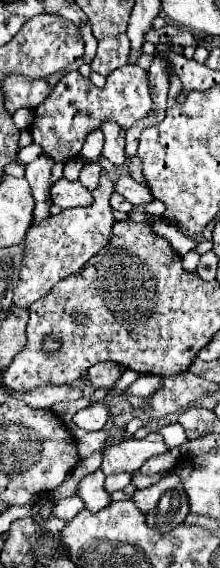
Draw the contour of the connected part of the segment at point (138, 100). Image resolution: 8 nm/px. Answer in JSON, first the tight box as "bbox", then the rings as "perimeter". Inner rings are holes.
{"bbox":[31,64,151,164],"perimeter":[[[127,64],[107,76],[107,84],[97,88],[89,78],[83,78],[79,72],[67,72],[53,92],[35,110],[35,120],[31,124],[33,142],[37,142],[45,154],[55,162],[65,164],[79,156],[81,146],[89,132],[99,130],[105,120],[117,118],[117,124],[127,130],[133,122],[147,116],[151,108],[151,96],[147,88],[147,72],[135,64]]]}

